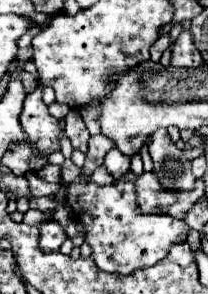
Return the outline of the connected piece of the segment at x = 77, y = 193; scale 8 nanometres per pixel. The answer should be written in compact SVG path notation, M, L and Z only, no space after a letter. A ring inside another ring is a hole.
M97 134L89 138L89 150L85 166L81 168L79 180L67 184L67 206L71 208L73 216L85 228L85 242L91 246L91 256L95 266L103 272L117 272L117 274L131 274L133 270L141 270L147 266L157 264L165 258L165 252L177 242L185 242L189 236L189 226L173 216L155 216L143 214L137 206L137 192L135 192L135 174L129 172L125 178L117 180L111 186L97 186L89 180L99 164L103 164L105 154L115 148L111 138L105 134Z

